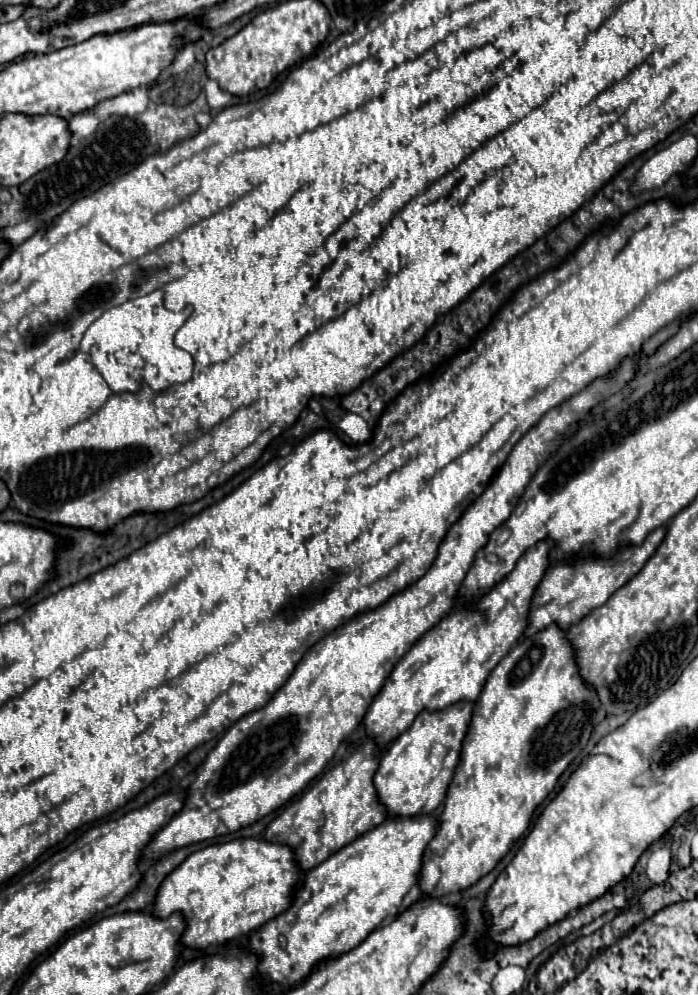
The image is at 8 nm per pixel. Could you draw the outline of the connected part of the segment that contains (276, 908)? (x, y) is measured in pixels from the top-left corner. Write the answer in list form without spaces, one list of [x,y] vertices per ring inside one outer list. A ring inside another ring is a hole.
[[[251,838],[231,840],[187,856],[187,860],[161,882],[151,914],[155,918],[169,918],[181,912],[187,928],[179,942],[193,950],[217,948],[251,934],[285,912],[285,908],[289,908],[289,896],[293,896],[293,884],[297,884],[299,878],[301,872],[295,866],[291,848]]]

